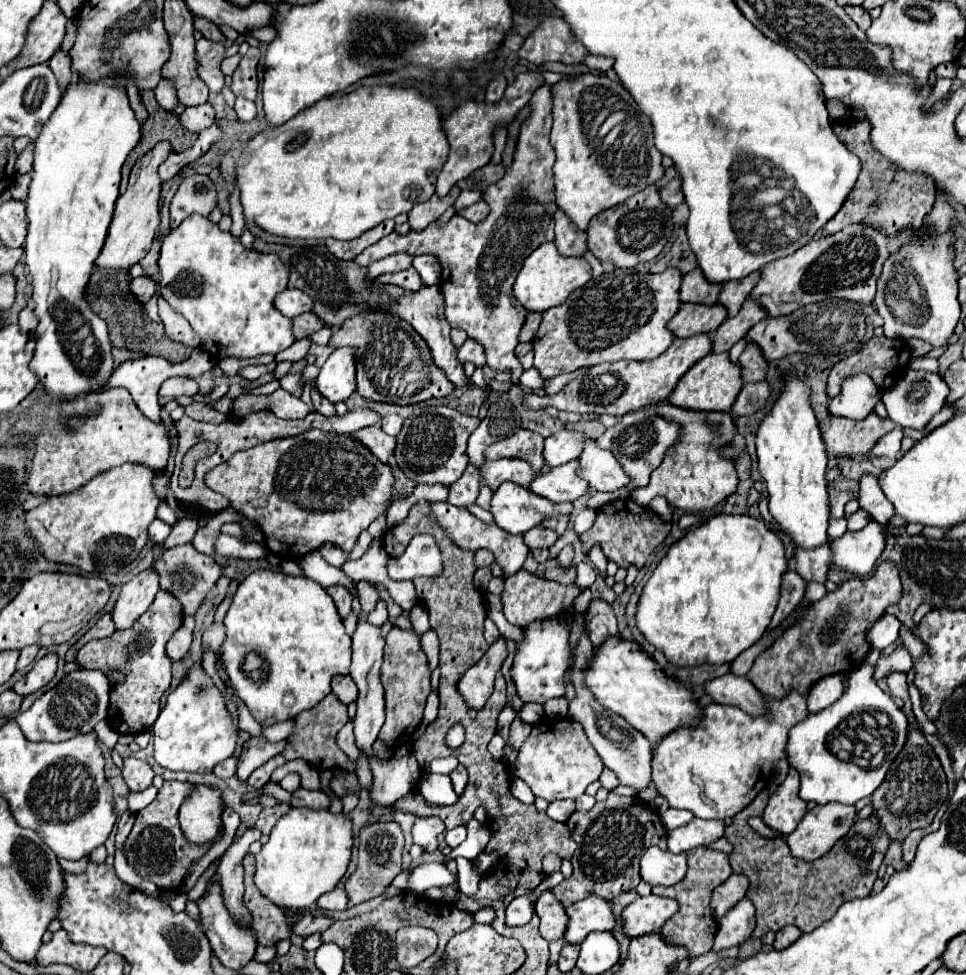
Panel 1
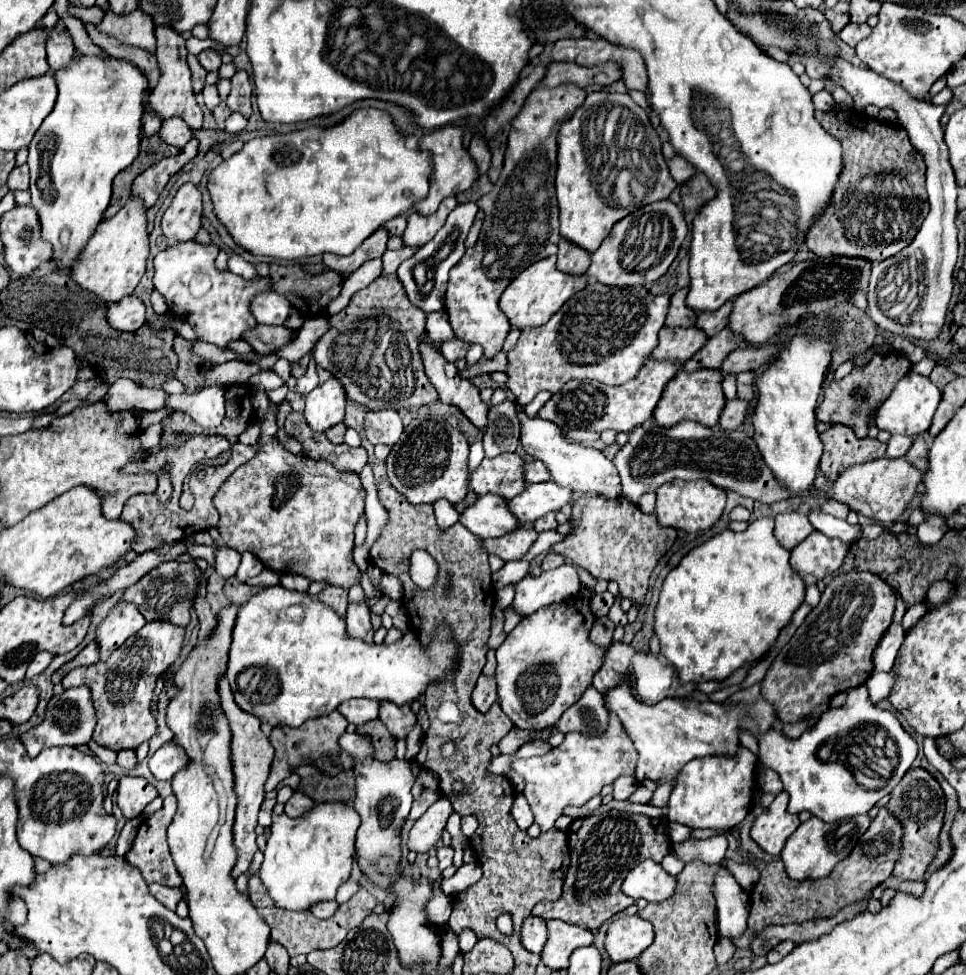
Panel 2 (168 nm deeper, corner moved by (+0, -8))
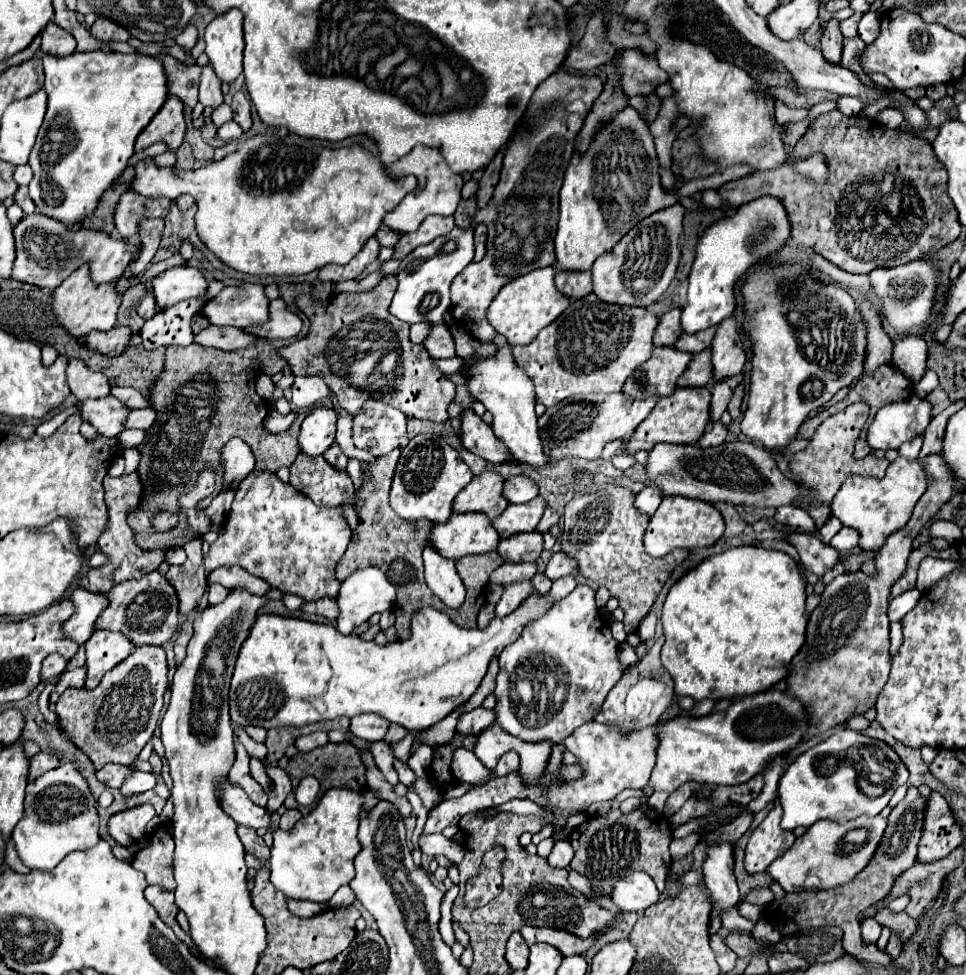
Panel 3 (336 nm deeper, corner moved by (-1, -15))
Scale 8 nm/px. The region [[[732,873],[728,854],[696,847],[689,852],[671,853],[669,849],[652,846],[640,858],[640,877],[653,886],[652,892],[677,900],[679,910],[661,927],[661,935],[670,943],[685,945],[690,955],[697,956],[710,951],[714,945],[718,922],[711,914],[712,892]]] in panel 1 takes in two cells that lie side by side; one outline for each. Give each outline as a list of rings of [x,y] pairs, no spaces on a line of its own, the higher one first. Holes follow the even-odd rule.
[[[652,846],[640,858],[640,877],[651,886],[673,886],[688,869],[688,852],[671,853]]]
[[[706,846],[696,847],[688,852],[688,869],[685,877],[673,886],[653,886],[652,892],[677,900],[679,910],[661,927],[661,935],[670,943],[685,945],[690,955],[697,956],[710,951],[714,945],[718,922],[711,914],[710,902],[712,892],[730,877],[732,873],[728,854],[707,849]]]

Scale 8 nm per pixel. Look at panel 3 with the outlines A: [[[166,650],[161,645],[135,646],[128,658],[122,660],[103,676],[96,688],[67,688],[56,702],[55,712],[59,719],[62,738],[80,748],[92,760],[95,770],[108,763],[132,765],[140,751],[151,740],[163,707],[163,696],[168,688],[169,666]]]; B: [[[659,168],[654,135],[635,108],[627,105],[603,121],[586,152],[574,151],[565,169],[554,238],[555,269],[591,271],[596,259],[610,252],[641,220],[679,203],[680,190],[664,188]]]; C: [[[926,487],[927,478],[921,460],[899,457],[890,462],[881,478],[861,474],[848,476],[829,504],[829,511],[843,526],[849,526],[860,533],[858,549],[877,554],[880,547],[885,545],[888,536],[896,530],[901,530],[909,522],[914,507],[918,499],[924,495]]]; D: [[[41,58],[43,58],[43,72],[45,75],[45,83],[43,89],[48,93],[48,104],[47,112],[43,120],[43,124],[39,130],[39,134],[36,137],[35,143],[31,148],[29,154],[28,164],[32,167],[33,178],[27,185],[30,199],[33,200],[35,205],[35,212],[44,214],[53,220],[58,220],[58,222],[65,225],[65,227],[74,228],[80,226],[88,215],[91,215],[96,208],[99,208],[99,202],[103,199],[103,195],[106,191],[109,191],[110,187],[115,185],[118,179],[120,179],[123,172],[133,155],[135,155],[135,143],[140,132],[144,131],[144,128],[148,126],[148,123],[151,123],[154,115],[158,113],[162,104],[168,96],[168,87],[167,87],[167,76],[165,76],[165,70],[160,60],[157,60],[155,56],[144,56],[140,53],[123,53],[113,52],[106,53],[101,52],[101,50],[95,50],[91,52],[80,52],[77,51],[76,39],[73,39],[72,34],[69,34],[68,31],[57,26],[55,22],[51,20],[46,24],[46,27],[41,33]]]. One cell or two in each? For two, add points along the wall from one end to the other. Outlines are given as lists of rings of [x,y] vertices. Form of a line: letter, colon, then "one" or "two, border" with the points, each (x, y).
A: one
B: one
C: one
D: two, border (76, 51), (61, 57), (42, 54)

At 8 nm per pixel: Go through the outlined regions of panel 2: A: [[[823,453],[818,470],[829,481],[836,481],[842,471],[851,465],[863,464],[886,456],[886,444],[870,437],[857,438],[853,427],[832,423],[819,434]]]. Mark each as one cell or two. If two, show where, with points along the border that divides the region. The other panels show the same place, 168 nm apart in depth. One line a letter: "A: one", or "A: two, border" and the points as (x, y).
A: one

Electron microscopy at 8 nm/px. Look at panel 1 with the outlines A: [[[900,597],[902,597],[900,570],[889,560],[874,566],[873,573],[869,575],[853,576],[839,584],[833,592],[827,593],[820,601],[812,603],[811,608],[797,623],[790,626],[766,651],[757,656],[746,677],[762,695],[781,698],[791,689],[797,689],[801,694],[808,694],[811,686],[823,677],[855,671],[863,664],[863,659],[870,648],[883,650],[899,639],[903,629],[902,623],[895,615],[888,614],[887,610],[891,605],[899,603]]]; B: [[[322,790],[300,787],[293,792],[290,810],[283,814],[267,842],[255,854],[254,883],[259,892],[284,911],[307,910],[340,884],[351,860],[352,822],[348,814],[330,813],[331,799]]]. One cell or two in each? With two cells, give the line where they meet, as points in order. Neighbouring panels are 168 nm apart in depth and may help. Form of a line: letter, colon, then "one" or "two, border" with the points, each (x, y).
A: two, border (886, 613), (865, 633), (866, 641), (870, 647)
B: two, border (291, 807), (306, 807), (328, 811)

